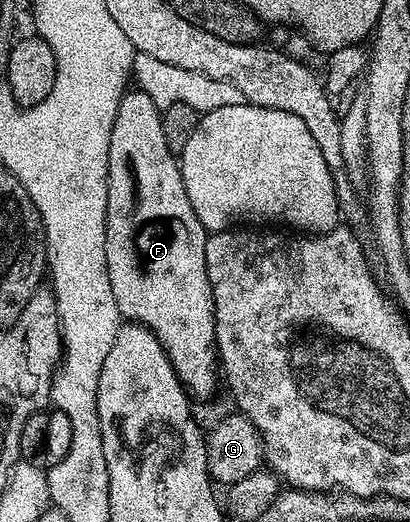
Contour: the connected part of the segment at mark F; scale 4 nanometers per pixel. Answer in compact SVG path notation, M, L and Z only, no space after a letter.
M128 89L117 108L117 120L113 120L113 132L109 136L105 244L109 284L113 284L113 296L120 315L150 328L161 348L165 348L183 389L196 399L209 397L215 385L221 382L221 367L215 349L215 305L205 268L208 233L201 220L197 220L197 212L193 212L189 196L185 196L176 151L165 144L159 106L153 104L143 90Z

